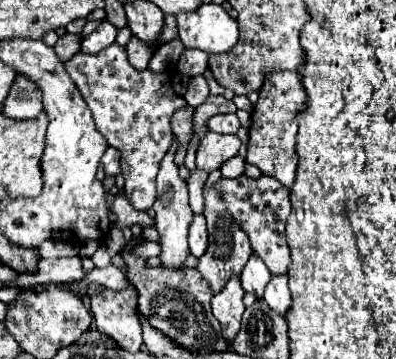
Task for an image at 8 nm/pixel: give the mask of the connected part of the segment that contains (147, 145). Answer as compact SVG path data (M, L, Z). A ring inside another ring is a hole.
M112 43L102 55L76 53L68 61L68 73L76 79L78 89L90 107L98 131L106 137L108 145L118 149L124 158L121 160L121 171L124 173L124 193L134 209L148 211L156 201L156 175L162 157L166 155L172 131L170 117L174 111L182 109L186 101L178 97L172 89L174 73L170 69L162 73L136 71L126 57L126 49Z

